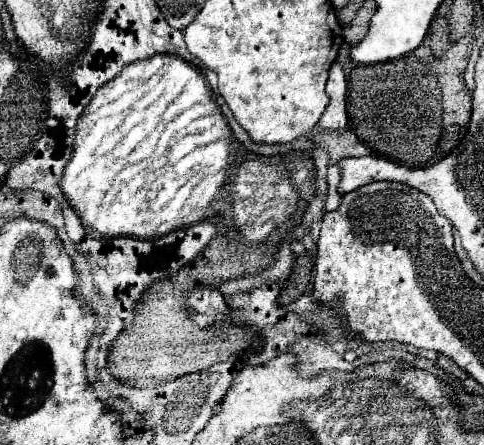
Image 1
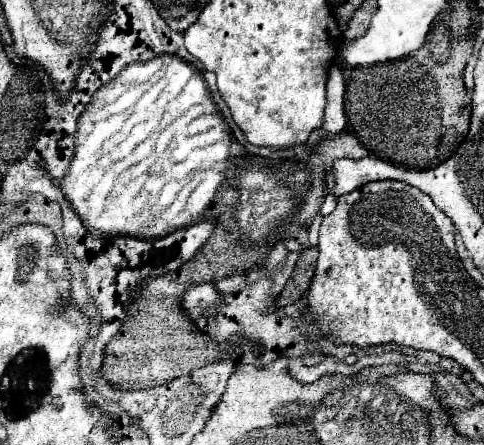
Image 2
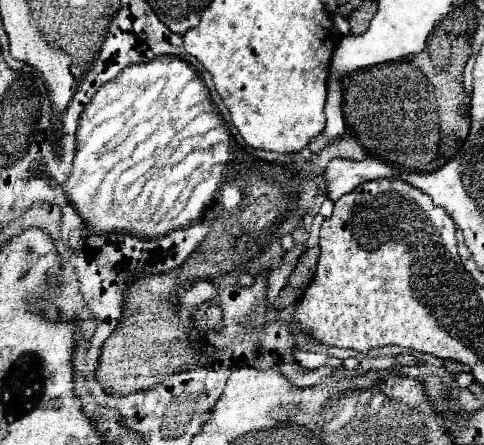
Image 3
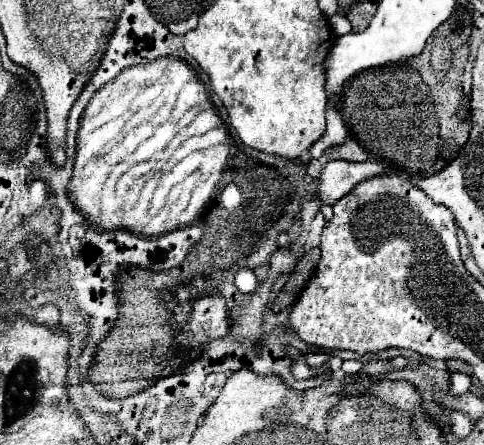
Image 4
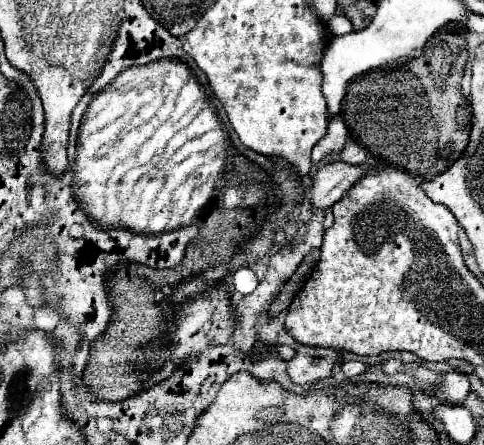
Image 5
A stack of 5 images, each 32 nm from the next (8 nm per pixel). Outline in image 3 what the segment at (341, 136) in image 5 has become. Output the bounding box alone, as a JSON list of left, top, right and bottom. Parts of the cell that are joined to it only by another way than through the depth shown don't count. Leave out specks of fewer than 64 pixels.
[308,80,344,154]

